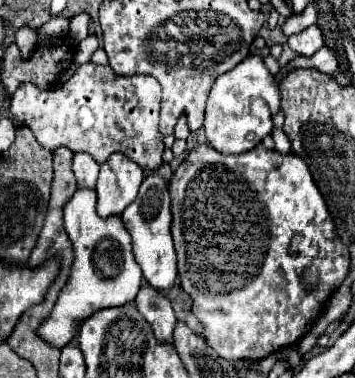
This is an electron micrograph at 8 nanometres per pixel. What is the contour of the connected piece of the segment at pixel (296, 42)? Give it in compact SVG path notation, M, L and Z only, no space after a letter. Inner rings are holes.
M317 24L311 25L302 33L288 37L288 45L296 53L312 57L324 45L323 33Z

